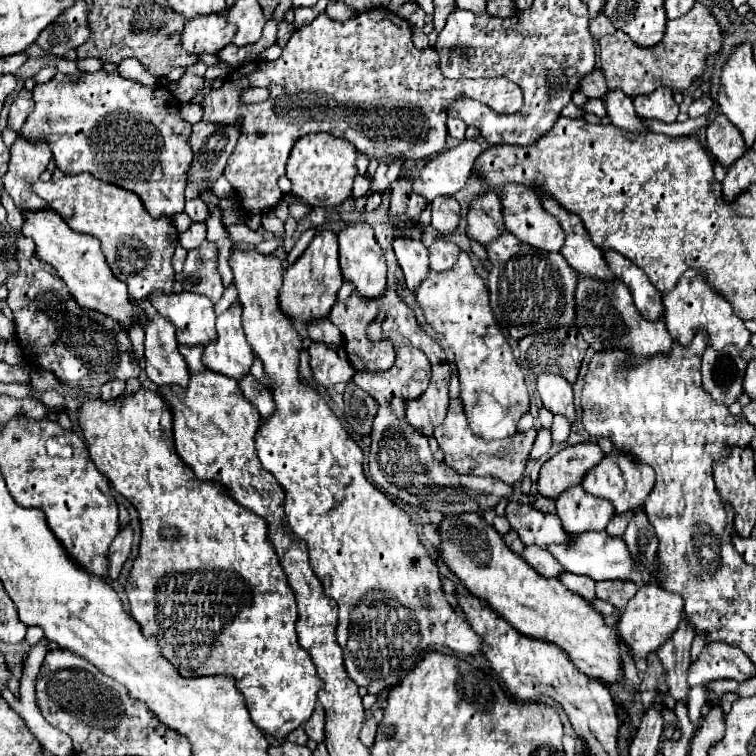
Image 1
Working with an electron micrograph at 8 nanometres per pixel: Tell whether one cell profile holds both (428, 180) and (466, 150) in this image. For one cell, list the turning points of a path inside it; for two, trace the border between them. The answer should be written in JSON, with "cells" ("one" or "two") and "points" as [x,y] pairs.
{"cells":"one","points":[[433,185],[442,168]]}

